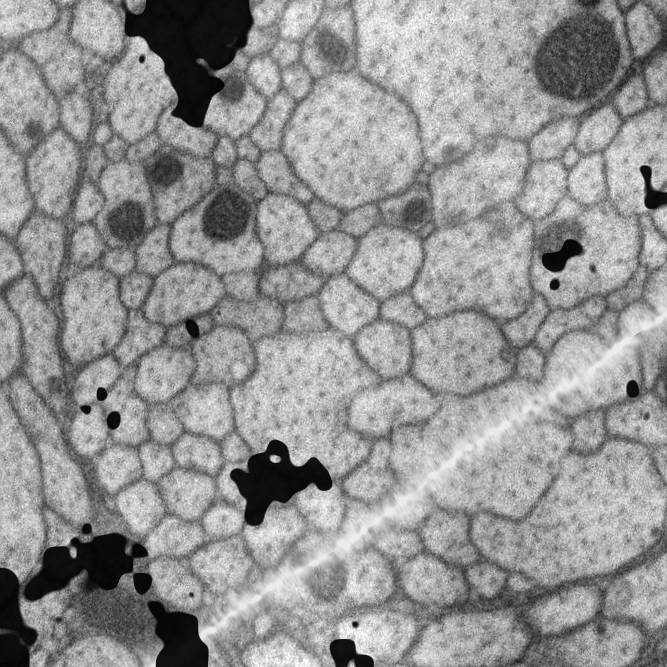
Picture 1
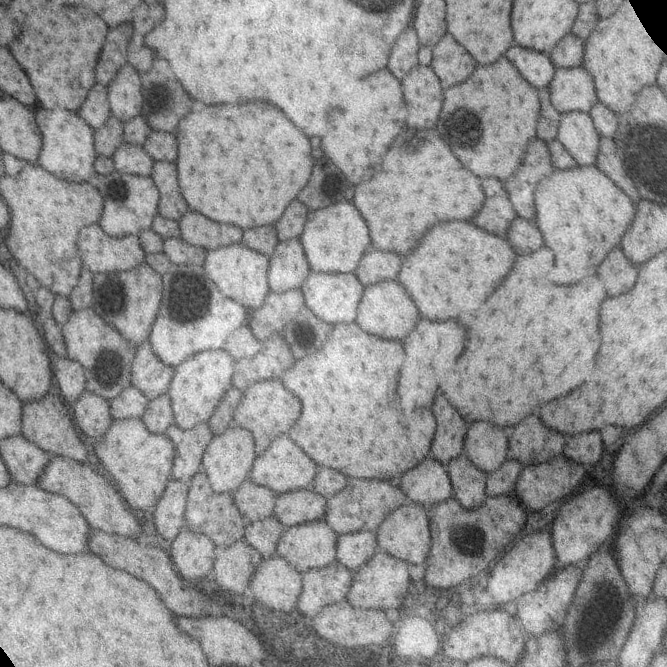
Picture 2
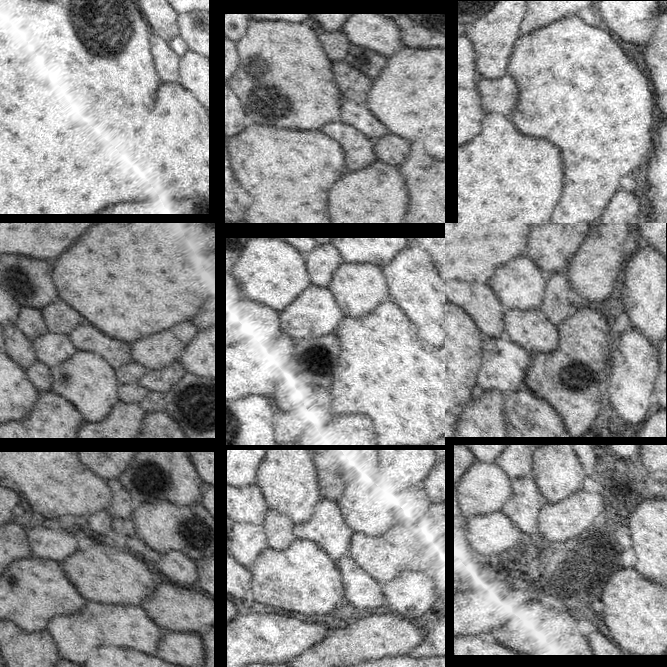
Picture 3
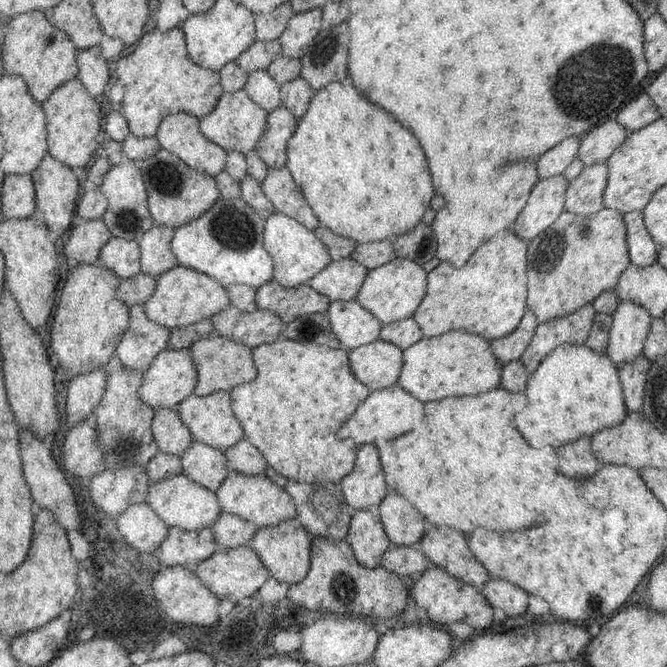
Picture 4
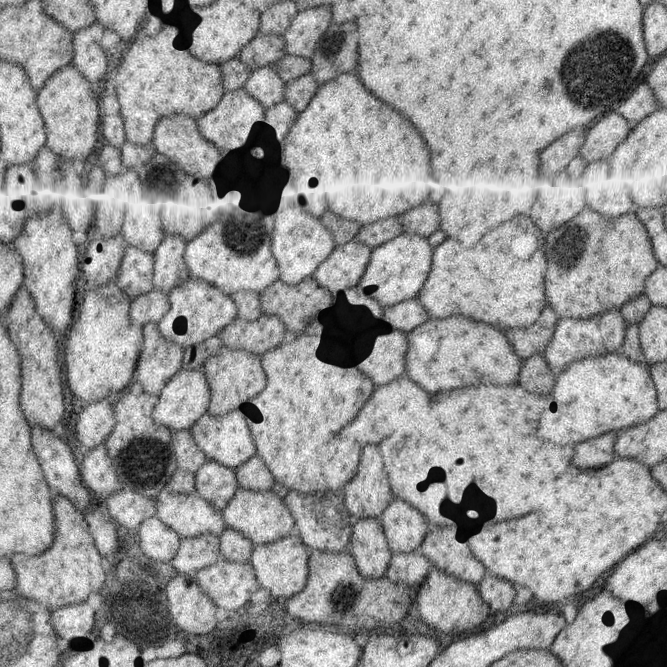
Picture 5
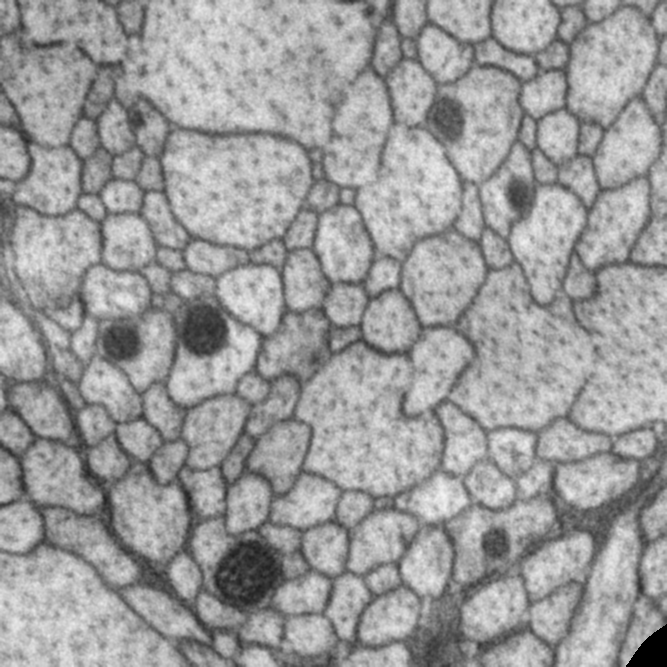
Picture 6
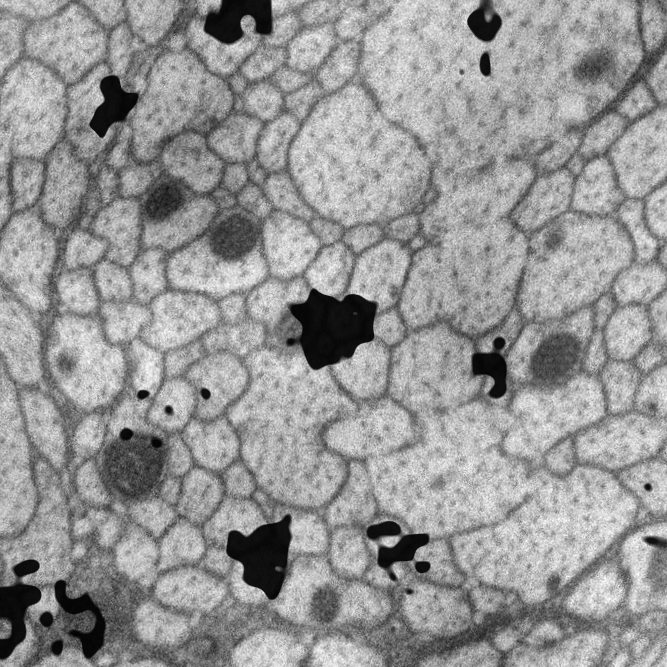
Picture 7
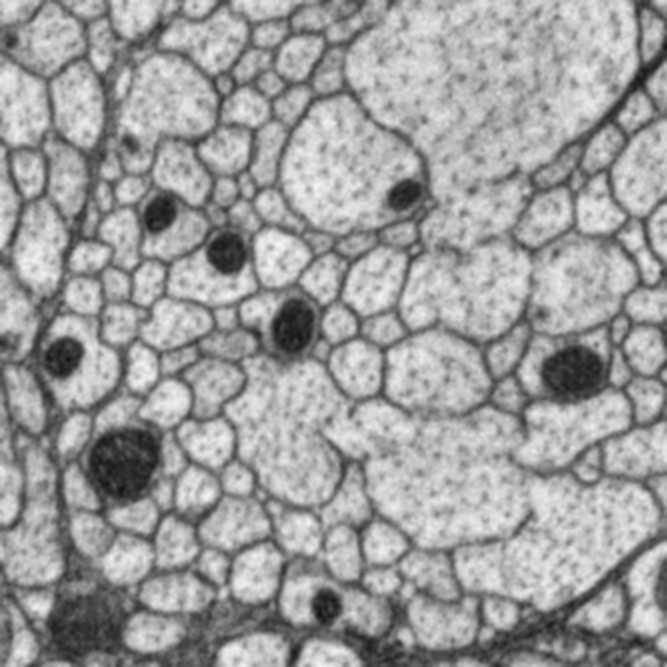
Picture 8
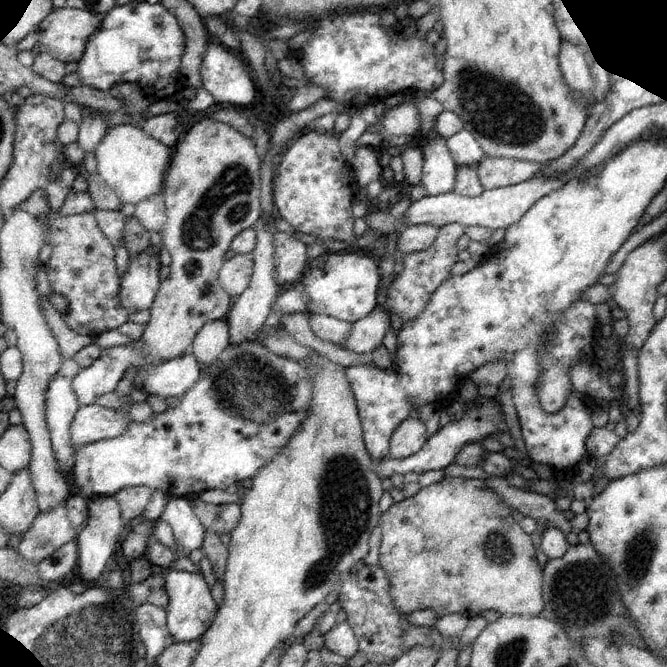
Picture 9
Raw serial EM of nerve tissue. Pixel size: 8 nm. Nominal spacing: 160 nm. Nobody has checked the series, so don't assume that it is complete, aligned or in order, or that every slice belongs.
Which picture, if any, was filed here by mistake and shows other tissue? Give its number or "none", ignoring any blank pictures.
9

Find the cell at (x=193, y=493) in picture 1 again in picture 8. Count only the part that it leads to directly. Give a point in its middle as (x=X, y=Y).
(x=139, y=515)

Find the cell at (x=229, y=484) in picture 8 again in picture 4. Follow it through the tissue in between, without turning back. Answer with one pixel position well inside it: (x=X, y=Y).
(x=245, y=459)

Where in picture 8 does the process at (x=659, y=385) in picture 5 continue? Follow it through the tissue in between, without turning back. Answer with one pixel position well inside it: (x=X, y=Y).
(x=648, y=396)

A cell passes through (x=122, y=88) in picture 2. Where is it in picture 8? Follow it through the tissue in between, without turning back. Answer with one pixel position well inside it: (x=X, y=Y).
(x=295, y=58)

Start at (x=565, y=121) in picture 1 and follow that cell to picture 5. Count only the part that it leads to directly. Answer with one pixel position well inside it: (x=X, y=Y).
(x=554, y=158)

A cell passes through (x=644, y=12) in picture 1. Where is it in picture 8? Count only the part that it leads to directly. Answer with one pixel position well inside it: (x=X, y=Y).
(x=653, y=30)

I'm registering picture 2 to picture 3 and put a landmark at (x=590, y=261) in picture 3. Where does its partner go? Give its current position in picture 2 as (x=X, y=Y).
(x=547, y=477)

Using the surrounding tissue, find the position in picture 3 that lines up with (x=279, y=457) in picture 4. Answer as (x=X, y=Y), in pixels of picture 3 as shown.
(x=453, y=398)

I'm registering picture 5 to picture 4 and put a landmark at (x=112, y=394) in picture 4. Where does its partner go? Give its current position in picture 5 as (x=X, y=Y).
(x=131, y=411)

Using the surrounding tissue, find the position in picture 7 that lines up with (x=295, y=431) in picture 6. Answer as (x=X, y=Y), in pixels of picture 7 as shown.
(x=243, y=367)

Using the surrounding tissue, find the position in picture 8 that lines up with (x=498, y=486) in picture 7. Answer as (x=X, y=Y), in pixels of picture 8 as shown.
(x=513, y=492)

